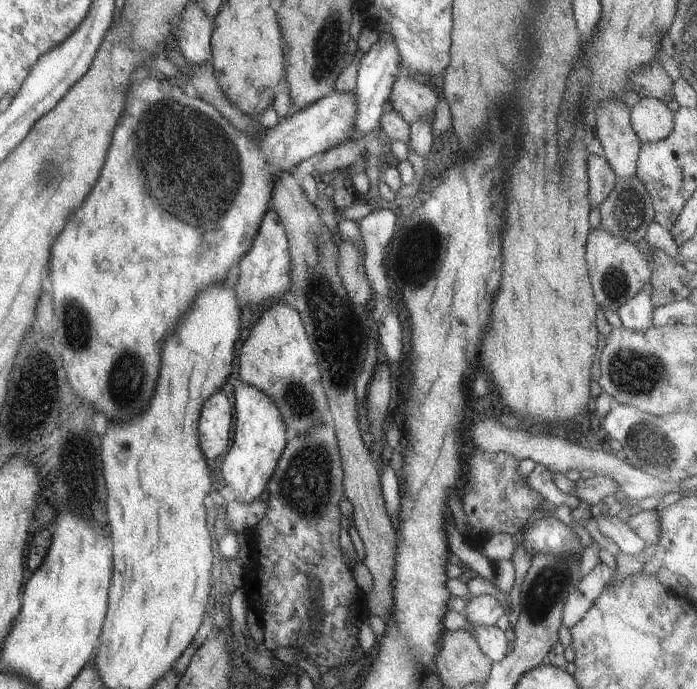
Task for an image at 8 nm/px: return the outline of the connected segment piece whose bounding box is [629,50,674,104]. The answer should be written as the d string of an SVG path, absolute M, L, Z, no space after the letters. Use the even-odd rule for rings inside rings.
M659 50L659 58L651 60L649 64L641 65L634 75L629 77L630 90L640 98L653 97L662 103L674 99L671 78L665 73L661 62L663 54Z

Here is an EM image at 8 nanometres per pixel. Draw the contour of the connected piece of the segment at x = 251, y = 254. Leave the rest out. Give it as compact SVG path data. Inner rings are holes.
M271 208L264 212L257 232L254 234L251 246L238 260L239 275L235 282L233 292L239 300L239 304L257 304L267 298L280 298L288 289L289 277L289 253L284 226L280 222L279 215Z

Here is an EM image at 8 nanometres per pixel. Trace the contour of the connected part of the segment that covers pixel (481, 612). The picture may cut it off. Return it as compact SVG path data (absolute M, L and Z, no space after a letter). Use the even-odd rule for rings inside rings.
M488 594L466 597L466 600L463 615L470 627L495 625L497 618L506 613L501 603Z

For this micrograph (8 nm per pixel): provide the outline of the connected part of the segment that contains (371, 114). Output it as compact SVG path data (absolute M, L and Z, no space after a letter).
M385 29L378 33L377 40L371 45L371 48L369 48L365 54L362 54L356 68L356 85L353 90L356 96L356 113L354 118L354 130L348 137L349 140L362 137L369 133L371 129L379 127L383 106L388 100L390 88L401 69L399 53L397 52L393 37L391 33Z

